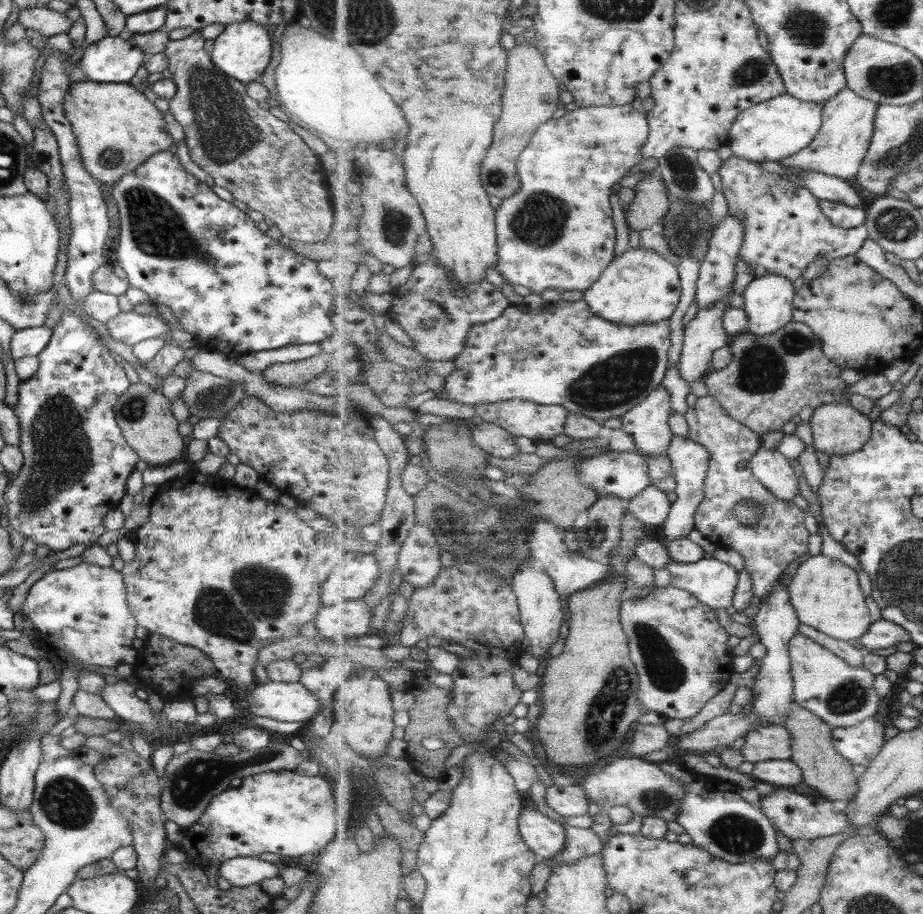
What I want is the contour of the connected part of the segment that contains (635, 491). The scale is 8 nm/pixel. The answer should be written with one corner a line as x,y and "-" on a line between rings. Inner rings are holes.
607,449
600,456
581,458
576,469
580,476
580,483
595,489
599,498
613,495
626,501
641,494
651,484
647,459
636,451

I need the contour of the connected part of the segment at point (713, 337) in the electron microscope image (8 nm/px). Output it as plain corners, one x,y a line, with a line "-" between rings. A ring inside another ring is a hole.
729,296
722,298
718,304
697,311
695,317
686,325
685,342
681,350
681,357
677,363
680,376
687,382
705,381
706,375
713,370
714,352
731,342
725,327
723,317
726,310
731,306

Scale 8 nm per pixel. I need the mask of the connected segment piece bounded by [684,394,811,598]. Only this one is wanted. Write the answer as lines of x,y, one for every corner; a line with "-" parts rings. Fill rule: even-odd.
710,394
697,398
695,404
684,414
690,426
690,436
710,450
710,469
706,476
705,498
696,512
695,526
715,547
737,551
744,560
744,571
753,578
753,594
761,598
769,594
778,584
781,574
787,570
789,562
807,554
809,550
809,530
805,528
807,510
801,502
785,502
777,498
755,475
750,461
762,448
763,436
757,434
746,423
739,422

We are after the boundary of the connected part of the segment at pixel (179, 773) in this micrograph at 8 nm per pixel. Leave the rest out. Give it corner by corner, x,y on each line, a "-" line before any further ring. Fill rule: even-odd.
271,742
269,746
265,746
263,749
240,751
233,756
217,756
214,752
199,752
195,749
183,752
179,756
173,755
166,763
159,778
163,785
160,789
160,811
166,820
175,822
177,826
189,826
201,816
208,800
229,787
229,780
233,780
233,778
242,779
260,772
291,770
301,760
306,760
305,756
310,754
311,752
297,752
291,746

